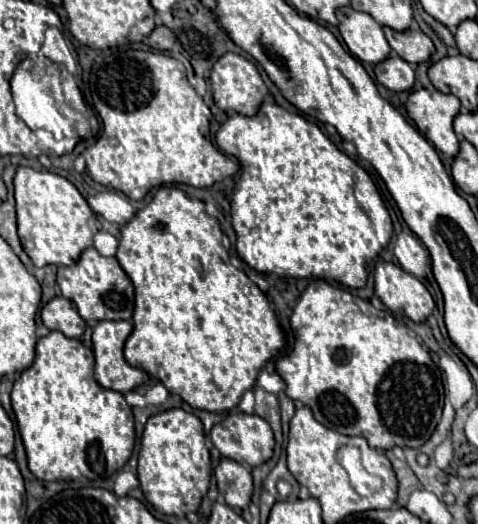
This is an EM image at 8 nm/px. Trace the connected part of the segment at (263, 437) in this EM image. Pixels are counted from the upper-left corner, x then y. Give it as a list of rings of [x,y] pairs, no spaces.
[[[232,412],[230,416],[226,416],[222,422],[214,424],[210,438],[214,442],[214,446],[220,450],[222,456],[232,458],[236,462],[246,462],[248,466],[260,466],[266,460],[270,460],[272,450],[274,450],[274,434],[270,424],[256,416],[256,414],[244,414],[244,412]]]

